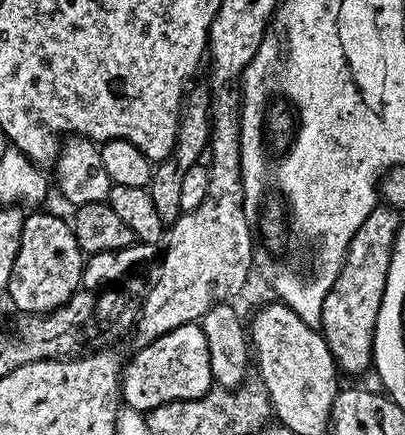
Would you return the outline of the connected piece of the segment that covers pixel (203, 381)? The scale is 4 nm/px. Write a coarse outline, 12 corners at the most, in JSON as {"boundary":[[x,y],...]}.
{"boundary":[[200,323],[134,353],[121,399],[144,414],[214,387]]}

